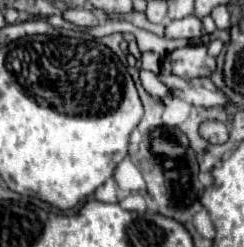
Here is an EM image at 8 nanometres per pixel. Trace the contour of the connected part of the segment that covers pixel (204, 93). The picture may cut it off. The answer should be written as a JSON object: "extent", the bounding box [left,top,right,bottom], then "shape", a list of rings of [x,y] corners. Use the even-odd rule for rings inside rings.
{"extent":[158,74,228,108],"shape":[[[158,74],[160,80],[164,80],[164,84],[168,84],[170,92],[180,98],[186,100],[188,104],[194,106],[224,106],[228,108],[228,100],[226,96],[212,84],[210,78],[200,78],[200,80],[184,80],[180,76],[172,76],[172,74]]]}

